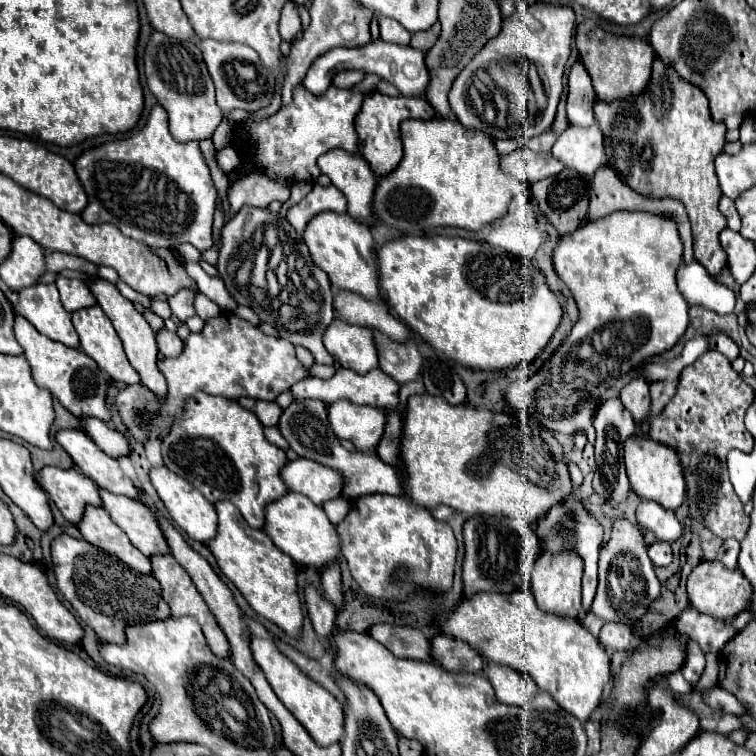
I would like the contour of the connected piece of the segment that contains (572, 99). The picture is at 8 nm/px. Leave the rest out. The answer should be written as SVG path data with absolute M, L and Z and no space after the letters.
M578 60L572 64L568 74L568 100L566 100L566 112L568 122L576 122L580 126L588 126L588 122L594 122L594 106L596 94L590 82L590 74L584 68L584 64Z

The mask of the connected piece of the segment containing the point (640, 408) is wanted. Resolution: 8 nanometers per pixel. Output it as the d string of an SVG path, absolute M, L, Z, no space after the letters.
M640 376L640 378L634 378L630 384L626 384L620 392L620 400L624 402L626 410L630 410L636 424L640 424L640 420L650 410L650 392L648 392L648 388L650 388L648 380Z

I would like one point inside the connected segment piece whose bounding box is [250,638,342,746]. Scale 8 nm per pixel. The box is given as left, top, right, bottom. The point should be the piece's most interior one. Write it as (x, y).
(315, 708)

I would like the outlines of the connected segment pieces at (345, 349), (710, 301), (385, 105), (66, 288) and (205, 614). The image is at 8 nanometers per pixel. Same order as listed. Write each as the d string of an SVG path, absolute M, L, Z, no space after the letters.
M334 320L324 332L324 346L340 366L358 374L378 368L378 350L372 330Z
M696 260L692 264L682 264L678 270L678 286L684 294L684 298L688 300L690 306L704 306L708 310L714 310L718 314L732 314L734 308L734 292L730 288L726 288L720 282L714 282L712 276L704 270L704 266L700 266Z
M378 90L370 92L362 104L362 110L356 116L356 134L358 134L358 152L368 162L370 170L376 176L390 174L402 160L402 140L400 140L400 122L408 118L430 120L436 116L436 110L428 100L396 100Z
M60 276L56 280L56 286L60 290L62 304L64 304L64 308L68 312L74 312L74 310L88 308L88 306L96 304L96 298L90 292L90 288L82 280L78 280L78 278L64 278L64 276Z
M156 554L156 556L152 556L150 560L152 560L152 570L154 570L152 576L160 582L160 586L162 586L162 596L164 596L164 600L168 602L172 616L174 616L174 618L194 616L194 618L200 622L200 626L202 626L202 632L204 632L204 636L206 636L206 640L208 640L208 646L210 646L212 654L218 656L218 658L228 658L228 656L230 656L228 638L222 634L222 628L218 626L214 614L212 614L210 608L206 606L202 594L196 590L196 586L194 586L194 582L192 582L192 578L188 576L188 572L174 560L174 556Z

